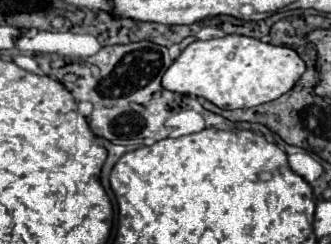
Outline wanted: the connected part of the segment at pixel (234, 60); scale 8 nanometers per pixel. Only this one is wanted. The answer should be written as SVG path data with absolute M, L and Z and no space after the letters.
M230 34L188 44L162 76L162 86L170 92L202 96L218 108L252 108L286 94L304 70L304 60L292 48L272 46L250 36Z

